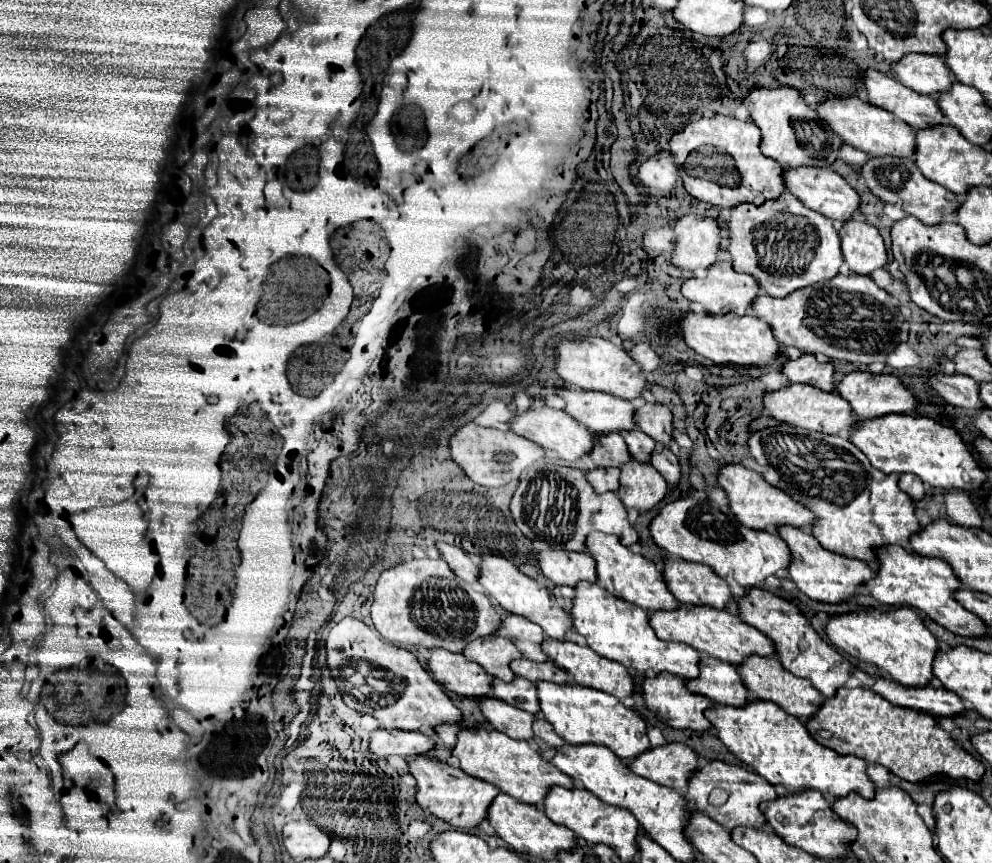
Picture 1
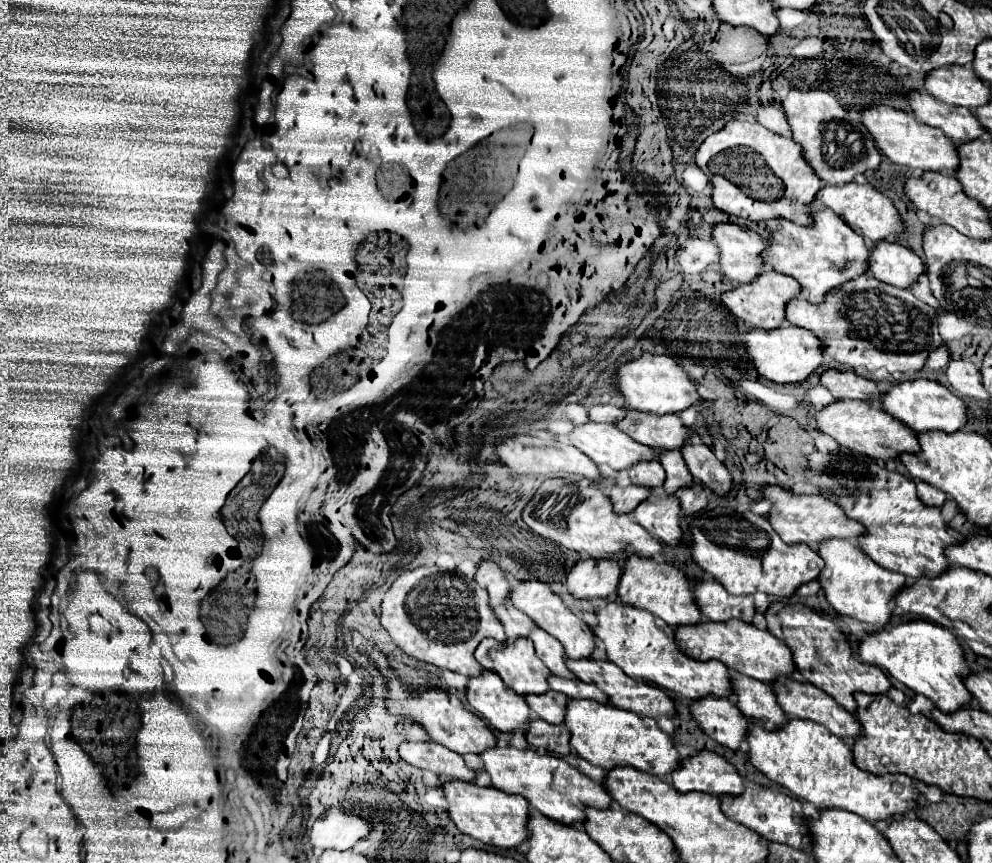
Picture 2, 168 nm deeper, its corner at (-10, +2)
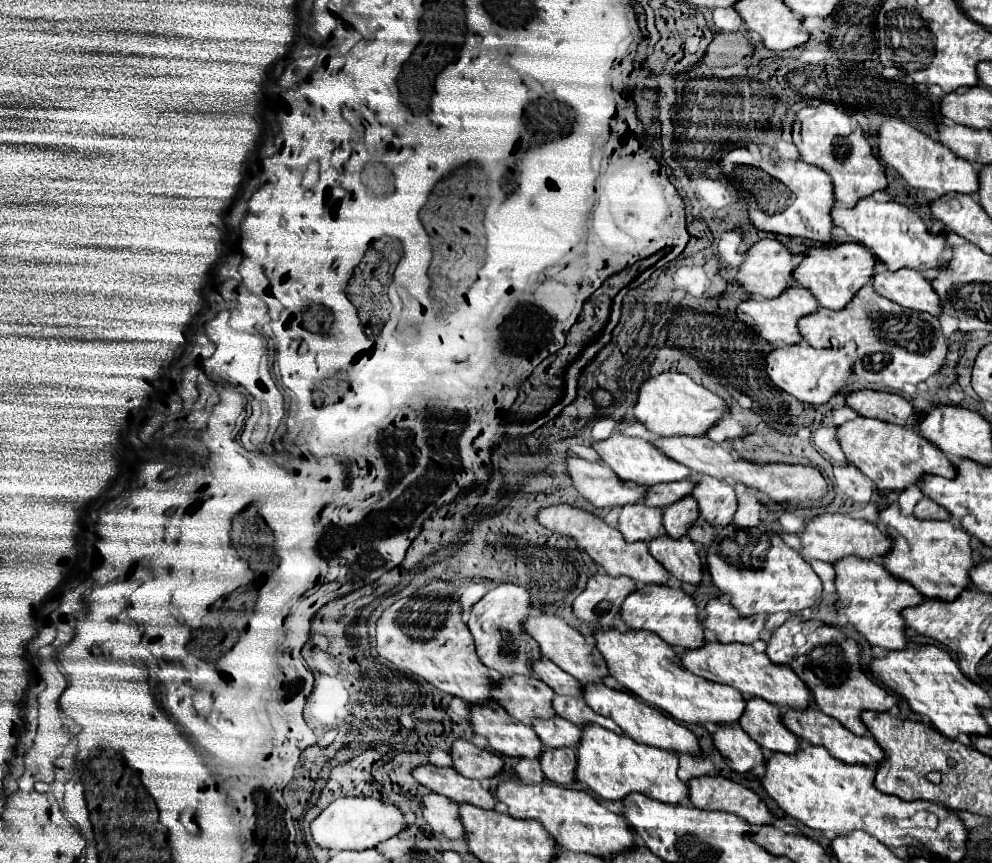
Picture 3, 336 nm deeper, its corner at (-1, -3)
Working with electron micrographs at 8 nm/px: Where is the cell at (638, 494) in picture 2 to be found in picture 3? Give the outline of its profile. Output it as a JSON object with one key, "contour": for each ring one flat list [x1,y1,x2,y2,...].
{"contour":[[632,503,620,509,618,529,626,541,650,541,664,535,662,509,648,507,644,503]]}

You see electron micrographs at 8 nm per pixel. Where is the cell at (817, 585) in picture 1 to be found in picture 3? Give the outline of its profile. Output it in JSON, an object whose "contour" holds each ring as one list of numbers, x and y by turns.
{"contour":[[846,557,838,559,838,563,832,563,836,577,834,587,838,595,838,613,846,615,850,625,860,631,870,645,878,645,882,649,904,649,906,647,906,623,900,617,900,611,904,607,912,607,922,603,922,595,914,591,914,587,906,581,900,581,892,577,880,563,870,559,858,559,858,557]]}

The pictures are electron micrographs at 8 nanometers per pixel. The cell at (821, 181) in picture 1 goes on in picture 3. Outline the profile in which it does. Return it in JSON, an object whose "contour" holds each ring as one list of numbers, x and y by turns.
{"contour":[[866,197,860,199,856,207,832,207,830,215,838,227,842,227,856,243,862,243,866,249,870,249,890,271,898,271,902,267,918,269,922,263,926,263,928,269,936,269,948,263,944,239,930,235,926,223,900,203,880,203,872,197]]}

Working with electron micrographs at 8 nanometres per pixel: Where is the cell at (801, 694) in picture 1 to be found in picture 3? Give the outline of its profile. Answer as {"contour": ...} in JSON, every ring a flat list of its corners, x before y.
{"contour":[[814,705,806,707,806,709,788,709,788,711,782,715,782,723,784,723,794,735,798,735,800,739,804,739,804,741,808,741,808,743,822,743,824,747,828,747,830,755,834,755,836,759,840,759,840,761,844,761,844,763,876,765,876,763,884,757,880,745,878,745,870,735,864,735,864,737,854,735,852,731,848,731,846,727,842,727,834,717,824,715,824,713,818,711]]}

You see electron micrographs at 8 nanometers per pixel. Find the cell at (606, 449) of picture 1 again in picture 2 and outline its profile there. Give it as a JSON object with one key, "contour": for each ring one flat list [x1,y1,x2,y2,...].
{"contour":[[639,462,639,466,633,466,633,470,629,470,629,476,633,484,647,488,659,488,665,482,665,470,659,462]]}

